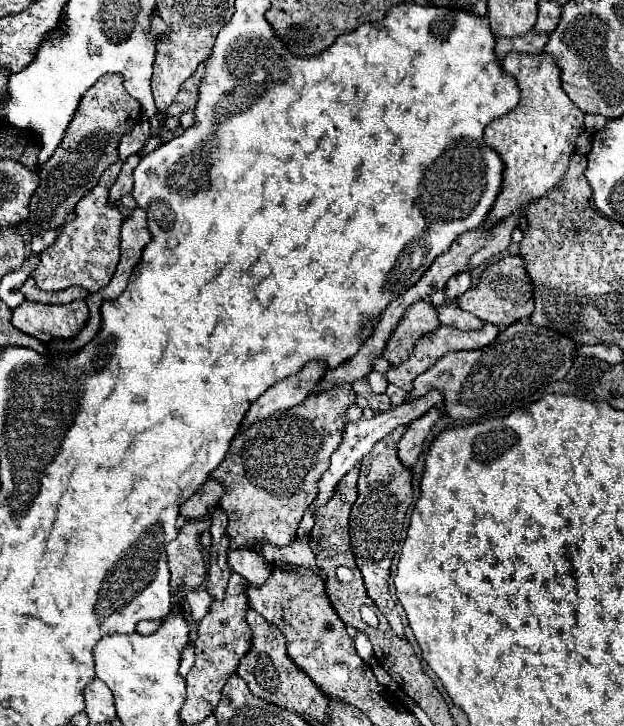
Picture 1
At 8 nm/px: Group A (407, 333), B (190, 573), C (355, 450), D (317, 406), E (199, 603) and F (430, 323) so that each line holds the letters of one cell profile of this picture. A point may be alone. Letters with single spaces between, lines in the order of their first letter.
A F
B
C
D
E

